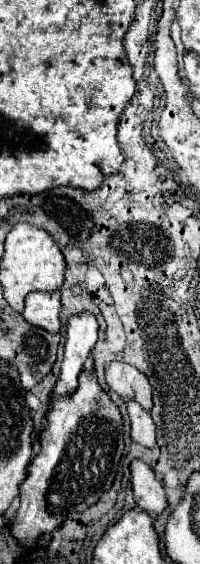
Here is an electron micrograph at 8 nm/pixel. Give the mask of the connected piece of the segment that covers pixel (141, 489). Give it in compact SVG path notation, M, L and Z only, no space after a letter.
M135 459L131 463L131 485L137 507L155 517L163 513L163 509L167 507L163 483L157 481L155 471L141 459Z

